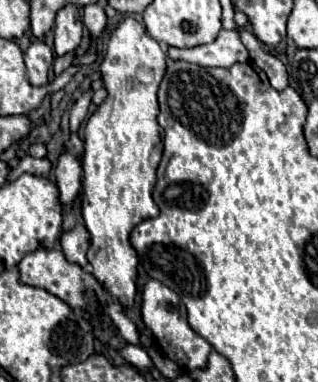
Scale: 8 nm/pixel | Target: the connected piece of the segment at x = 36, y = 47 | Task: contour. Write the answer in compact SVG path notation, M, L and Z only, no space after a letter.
M33 41L25 51L25 65L29 83L35 87L49 83L49 69L53 65L53 51L43 41Z

